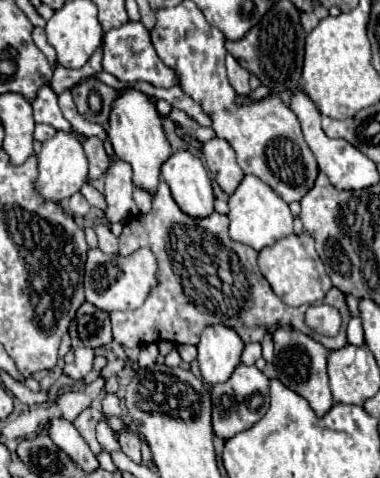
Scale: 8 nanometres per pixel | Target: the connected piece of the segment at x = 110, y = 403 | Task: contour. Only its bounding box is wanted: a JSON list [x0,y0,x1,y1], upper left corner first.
[101,395,121,419]

